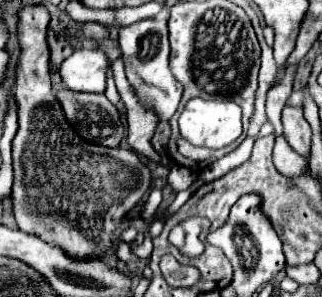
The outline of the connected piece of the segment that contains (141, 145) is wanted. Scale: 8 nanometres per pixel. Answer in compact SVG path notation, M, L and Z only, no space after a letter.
M117 57L113 61L113 77L117 83L117 91L121 95L121 99L127 105L127 123L129 123L129 135L127 141L133 149L137 149L139 153L143 153L145 157L149 157L151 161L159 161L159 153L153 151L149 139L159 123L159 117L153 109L149 109L135 93L133 85L127 81L125 77L125 65L123 65L123 57Z

